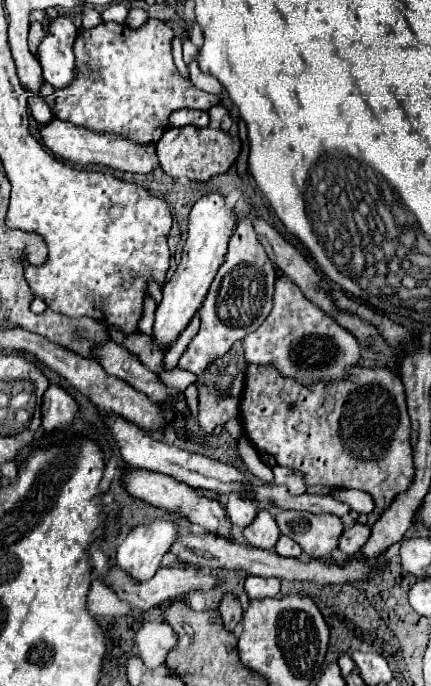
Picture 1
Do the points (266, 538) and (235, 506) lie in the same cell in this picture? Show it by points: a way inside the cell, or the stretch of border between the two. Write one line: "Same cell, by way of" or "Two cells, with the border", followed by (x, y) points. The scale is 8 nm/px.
Two cells, with the border (244, 529), (246, 528), (246, 526), (249, 526), (254, 521), (254, 518), (256, 517), (256, 514), (259, 512), (259, 510)

